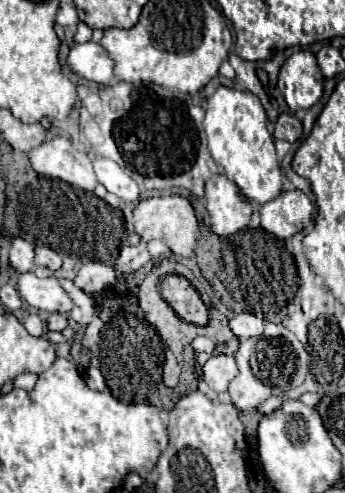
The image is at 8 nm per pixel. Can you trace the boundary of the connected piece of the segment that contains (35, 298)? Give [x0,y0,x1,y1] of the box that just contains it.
[18,272,74,314]

